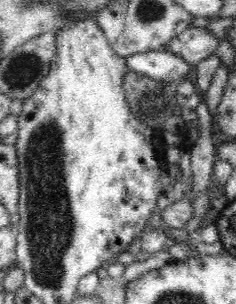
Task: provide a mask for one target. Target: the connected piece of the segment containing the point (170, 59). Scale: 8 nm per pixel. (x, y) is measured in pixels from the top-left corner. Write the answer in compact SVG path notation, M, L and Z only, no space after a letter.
M164 49L136 53L125 59L129 71L140 73L154 80L179 83L190 73L190 64Z

